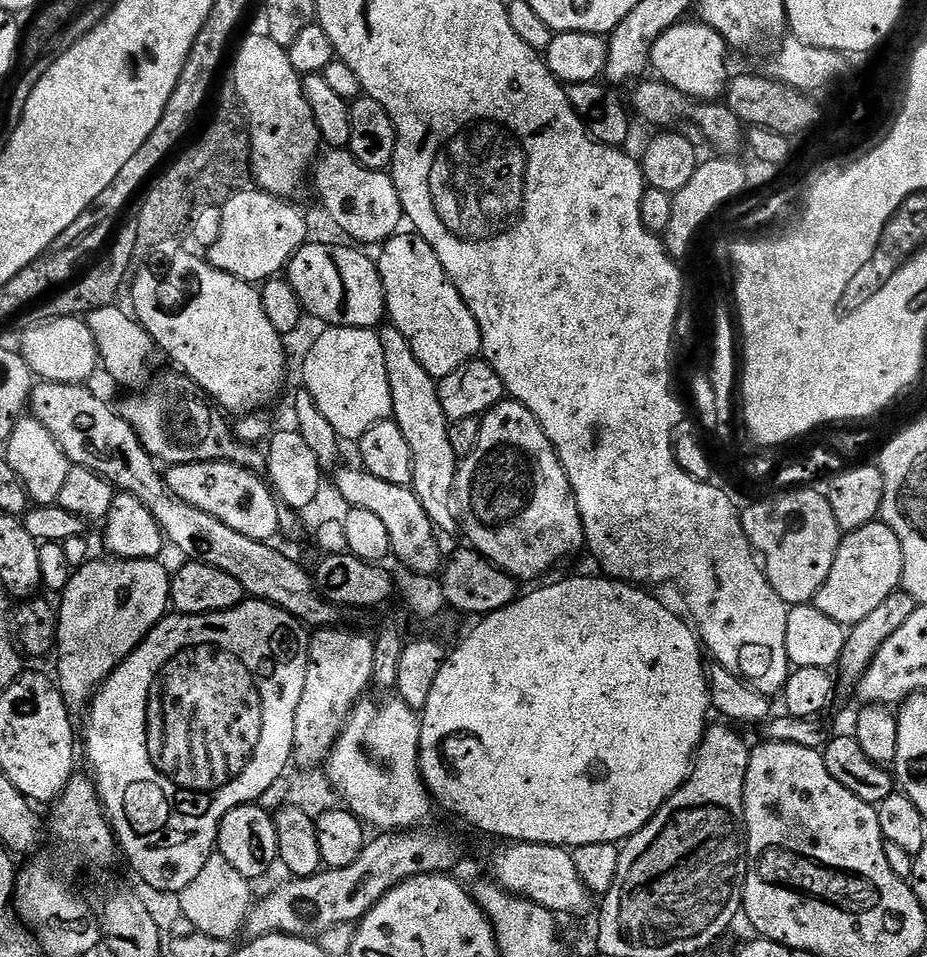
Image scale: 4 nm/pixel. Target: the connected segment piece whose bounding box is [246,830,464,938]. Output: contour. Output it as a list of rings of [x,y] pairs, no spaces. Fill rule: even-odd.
[[[401,830],[380,832],[365,843],[362,854],[350,866],[321,870],[314,876],[292,878],[269,896],[255,901],[248,913],[249,937],[267,932],[284,932],[287,936],[316,938],[340,924],[355,925],[394,886],[415,876],[452,874],[464,860],[464,844],[452,832]]]

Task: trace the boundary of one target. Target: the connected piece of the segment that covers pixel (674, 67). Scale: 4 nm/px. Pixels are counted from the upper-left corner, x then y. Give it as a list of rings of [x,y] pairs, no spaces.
[[[678,23],[656,39],[652,47],[651,71],[664,83],[674,86],[674,90],[682,90],[682,94],[693,96],[695,100],[719,101],[725,95],[730,79],[728,43],[710,25],[688,23]]]

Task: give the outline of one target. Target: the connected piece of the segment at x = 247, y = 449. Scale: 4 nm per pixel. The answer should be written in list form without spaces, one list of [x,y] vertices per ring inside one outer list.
[[[171,371],[165,374],[164,384],[149,383],[143,390],[125,395],[128,397],[118,404],[120,416],[130,422],[153,460],[165,460],[168,466],[224,460],[228,464],[237,464],[247,472],[263,473],[266,468],[265,453],[255,444],[240,443],[230,424],[224,421],[225,413],[205,399],[189,376]]]

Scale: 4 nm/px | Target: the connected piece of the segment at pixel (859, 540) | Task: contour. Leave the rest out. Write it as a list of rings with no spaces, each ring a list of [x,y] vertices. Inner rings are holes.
[[[873,522],[847,533],[840,541],[838,554],[834,558],[834,566],[830,566],[830,574],[826,578],[826,582],[818,590],[814,607],[822,610],[822,614],[826,614],[826,618],[834,618],[834,622],[845,626],[862,622],[862,618],[866,618],[866,614],[871,614],[881,602],[886,602],[886,598],[890,598],[892,592],[901,587],[903,565],[902,546],[898,542],[894,530],[886,527],[882,522]]]

